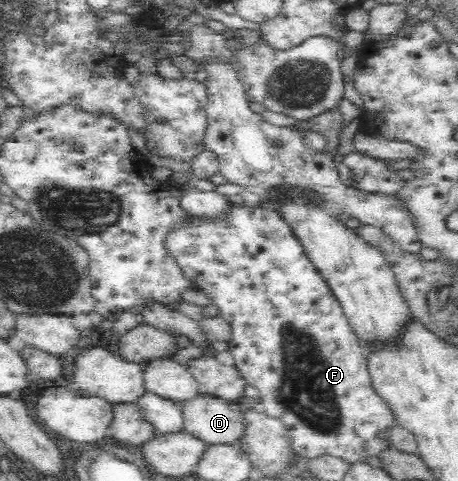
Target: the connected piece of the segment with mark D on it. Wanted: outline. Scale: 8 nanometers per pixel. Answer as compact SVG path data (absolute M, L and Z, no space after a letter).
M200 393L180 405L182 430L207 444L238 444L244 435L243 414L228 400Z

